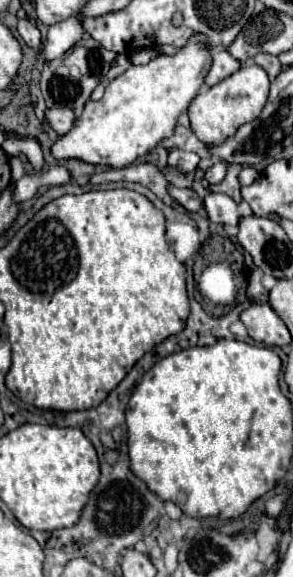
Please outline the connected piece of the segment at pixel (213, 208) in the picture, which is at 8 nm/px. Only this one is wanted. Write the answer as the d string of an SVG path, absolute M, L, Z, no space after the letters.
M208 193L204 197L204 209L208 219L220 225L238 225L242 219L238 213L238 203L224 193Z

